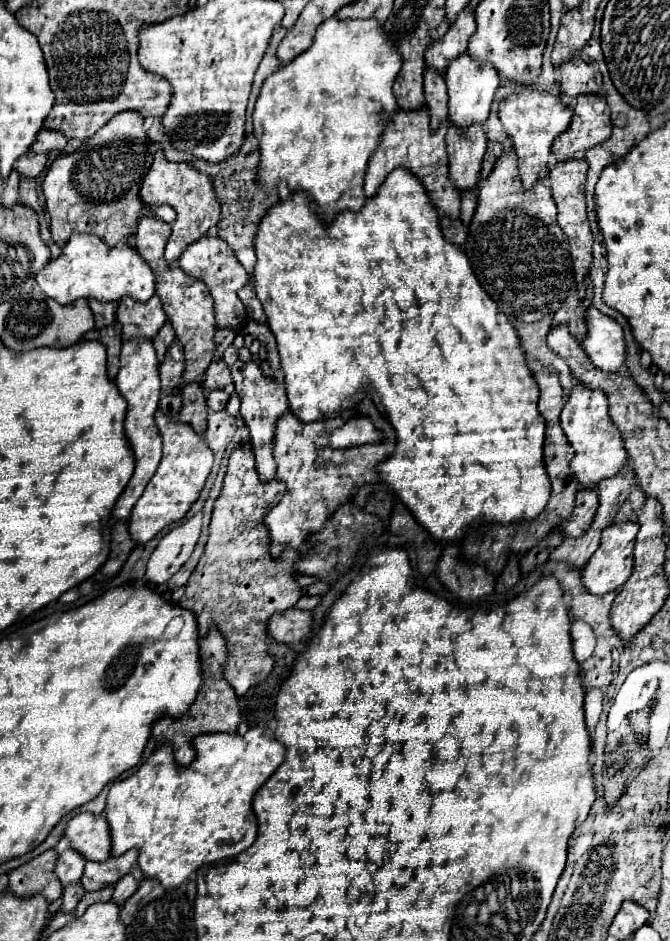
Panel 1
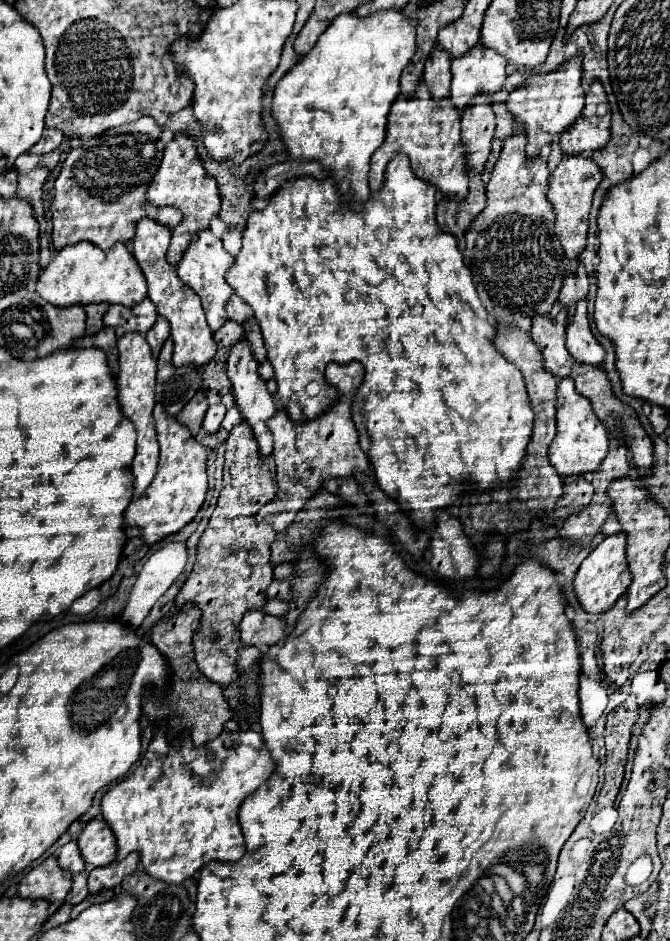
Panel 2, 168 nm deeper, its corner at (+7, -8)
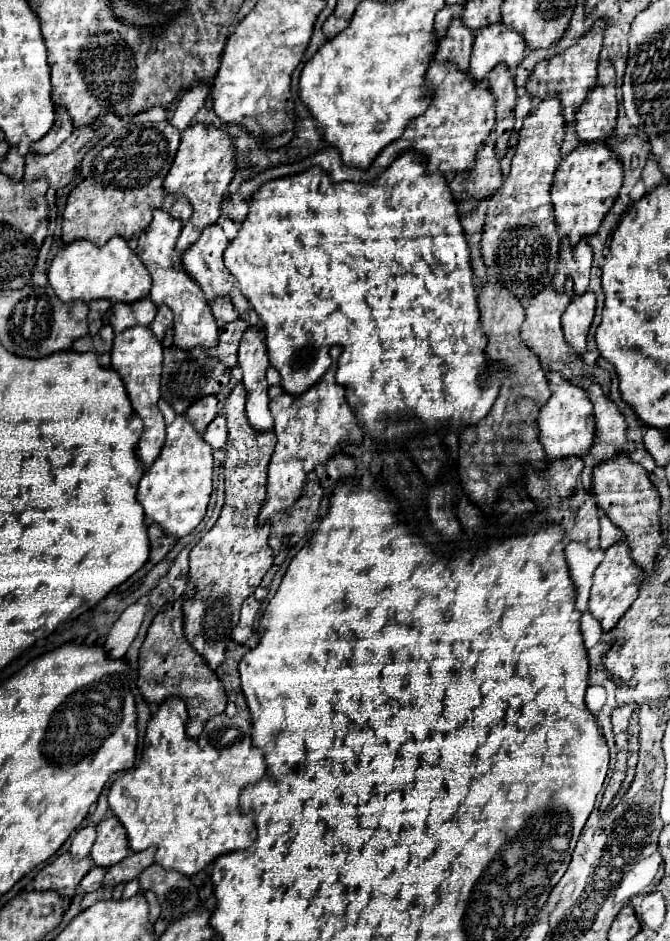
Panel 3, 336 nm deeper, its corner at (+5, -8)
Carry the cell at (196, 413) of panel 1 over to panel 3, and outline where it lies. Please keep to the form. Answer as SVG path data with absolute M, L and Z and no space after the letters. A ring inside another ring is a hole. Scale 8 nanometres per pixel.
M205 396L205 398L201 398L199 402L195 402L195 404L185 412L185 416L193 422L193 426L195 426L197 432L203 432L205 426L209 426L209 424L215 420L217 414L219 414L219 412L217 412L217 398L215 398L215 396Z

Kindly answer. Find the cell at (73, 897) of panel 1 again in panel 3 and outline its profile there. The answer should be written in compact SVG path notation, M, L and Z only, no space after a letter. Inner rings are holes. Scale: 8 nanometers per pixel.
M99 866L91 868L91 870L87 872L87 876L81 880L81 888L83 888L83 892L95 892L95 890L99 890L105 872L107 872L107 870L105 870L105 868L99 868Z

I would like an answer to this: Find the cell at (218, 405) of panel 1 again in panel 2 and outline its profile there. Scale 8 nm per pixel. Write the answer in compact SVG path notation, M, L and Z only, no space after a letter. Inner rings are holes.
M211 404L207 408L207 414L205 414L205 420L203 420L203 430L205 432L217 432L223 418L225 418L225 412L227 408L223 404Z

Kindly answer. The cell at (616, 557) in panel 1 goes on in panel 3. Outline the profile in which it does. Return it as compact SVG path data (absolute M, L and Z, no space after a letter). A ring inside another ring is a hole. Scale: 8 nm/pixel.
M617 542L609 546L605 550L603 564L593 574L593 588L591 588L591 598L589 598L589 612L593 614L595 620L599 620L605 632L613 630L615 622L619 622L619 618L629 610L631 602L635 602L635 598L639 596L641 582L643 582L643 570L631 560L627 542Z

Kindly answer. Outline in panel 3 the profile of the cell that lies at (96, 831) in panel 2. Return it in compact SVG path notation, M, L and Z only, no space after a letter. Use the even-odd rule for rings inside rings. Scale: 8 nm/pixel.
M109 816L97 824L97 840L91 850L91 858L95 860L97 866L109 868L129 854L129 842L127 842L127 832L123 824L115 818Z

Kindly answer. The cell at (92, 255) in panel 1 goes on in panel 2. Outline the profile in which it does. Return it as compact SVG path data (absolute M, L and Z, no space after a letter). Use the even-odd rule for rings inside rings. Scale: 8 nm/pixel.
M77 242L57 252L49 266L43 268L37 282L37 294L41 294L41 298L47 302L53 302L53 306L87 306L101 302L133 306L145 300L147 284L141 268L137 266L137 260L123 244L115 244L113 250L103 252L89 242Z

